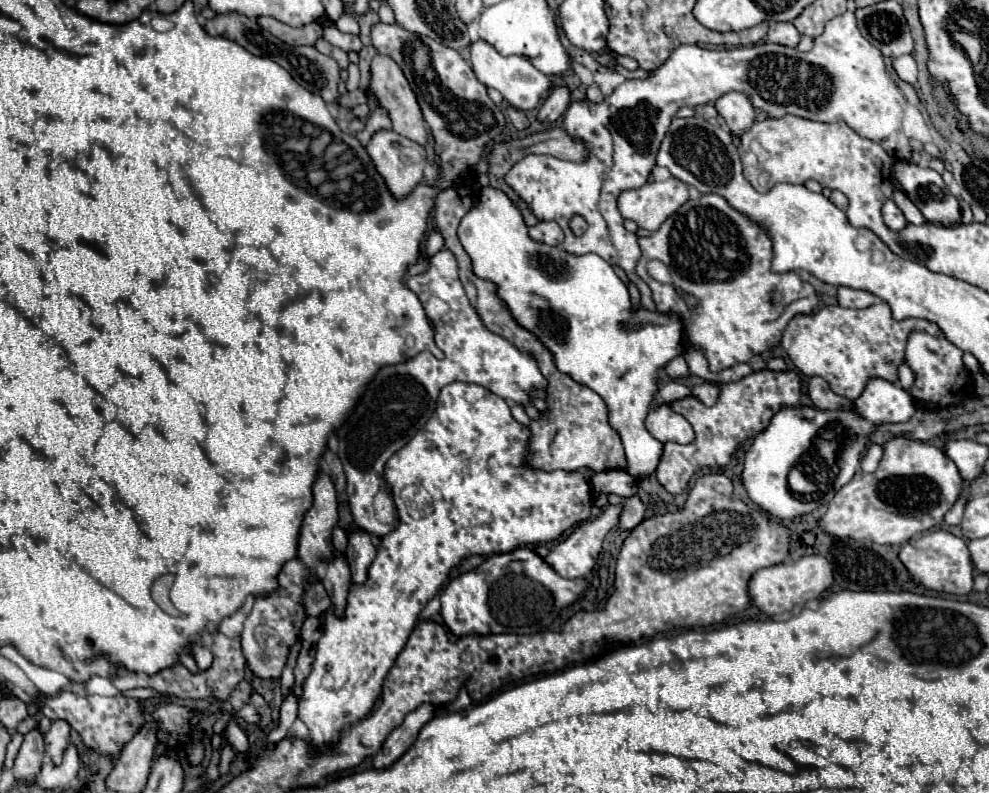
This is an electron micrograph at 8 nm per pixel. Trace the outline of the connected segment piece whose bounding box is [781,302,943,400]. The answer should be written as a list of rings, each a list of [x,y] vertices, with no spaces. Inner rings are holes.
[[[879,302],[863,310],[851,310],[835,304],[813,314],[795,314],[783,332],[781,346],[805,376],[821,376],[829,382],[833,392],[855,400],[869,378],[879,376],[889,382],[899,378],[897,368],[905,362],[905,342],[913,330],[925,330],[935,338],[943,336],[939,326],[933,326],[933,322],[925,322],[923,318],[897,322],[887,302]]]

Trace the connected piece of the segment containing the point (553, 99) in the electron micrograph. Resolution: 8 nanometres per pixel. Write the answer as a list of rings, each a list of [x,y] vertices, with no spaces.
[[[553,86],[547,100],[541,104],[537,118],[541,122],[555,122],[565,112],[567,106],[569,106],[569,88],[567,86]]]

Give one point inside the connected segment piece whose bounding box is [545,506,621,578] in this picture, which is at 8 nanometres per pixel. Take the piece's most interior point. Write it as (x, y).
(575, 556)

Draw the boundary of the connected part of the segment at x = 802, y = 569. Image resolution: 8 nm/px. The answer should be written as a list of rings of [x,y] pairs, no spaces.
[[[813,554],[813,556],[803,556],[795,562],[783,562],[759,570],[749,582],[749,594],[759,610],[763,610],[769,616],[775,616],[781,612],[791,612],[797,604],[803,606],[807,600],[821,598],[823,592],[833,586],[833,582],[835,582],[833,564],[825,556]]]

